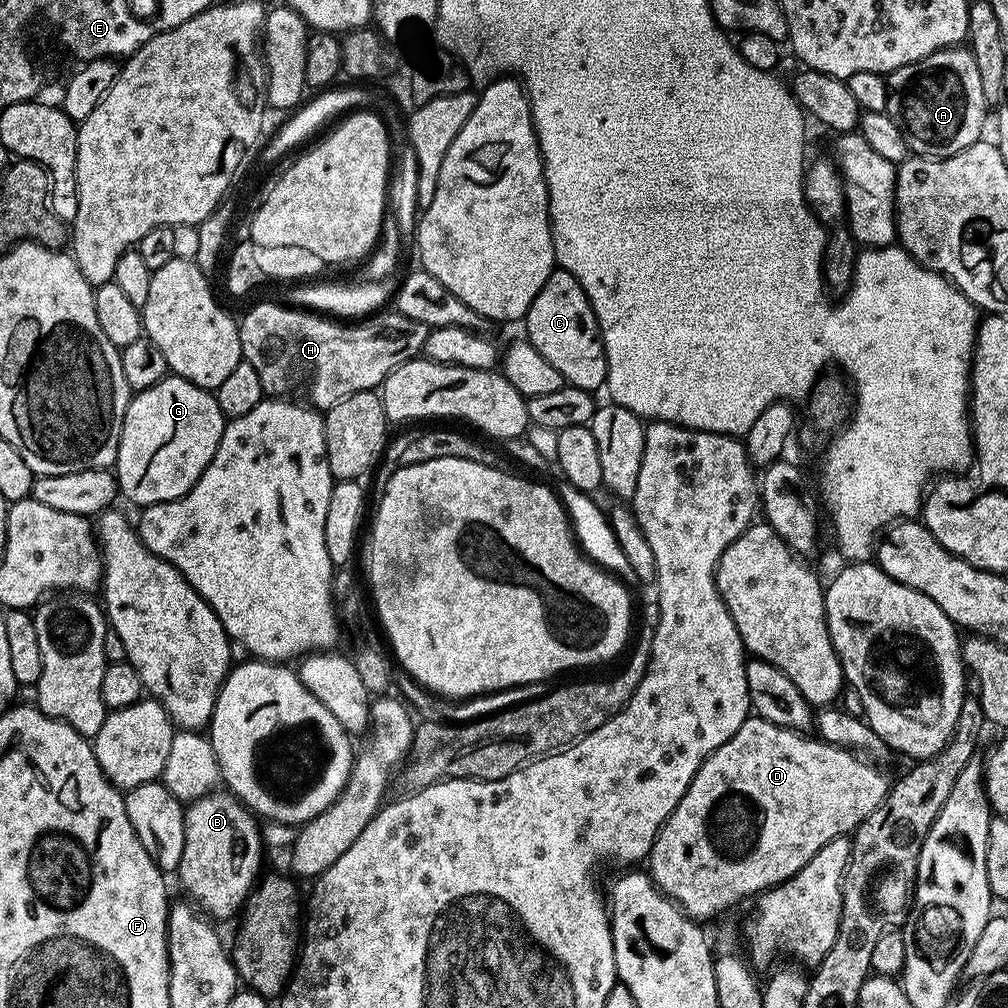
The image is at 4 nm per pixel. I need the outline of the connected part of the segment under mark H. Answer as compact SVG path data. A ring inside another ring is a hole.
M256 304L244 317L239 317L240 354L243 363L258 370L265 397L295 398L317 410L333 408L337 402L355 392L379 389L389 372L404 363L407 356L416 358L423 353L430 331L428 325L413 320L407 321L395 310L385 311L381 320L368 318L363 322L349 323L352 325L347 328L344 325L347 323L337 322L296 306L287 307L283 308L280 304Z

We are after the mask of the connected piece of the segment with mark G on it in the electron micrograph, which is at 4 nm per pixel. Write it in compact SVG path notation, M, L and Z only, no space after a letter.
M169 374L160 380L154 386L150 386L146 390L135 393L129 399L128 409L124 415L124 421L120 427L120 441L118 442L118 454L114 465L114 475L118 485L118 492L121 497L124 496L132 504L140 504L139 506L147 506L149 504L161 504L162 502L170 502L182 498L189 492L192 487L198 482L198 478L206 470L206 466L210 466L210 462L214 458L214 454L218 450L218 442L222 442L222 434L224 433L224 425L226 418L222 414L222 410L218 406L215 395L209 389L200 388L196 384L191 384L190 381L182 379L181 376Z

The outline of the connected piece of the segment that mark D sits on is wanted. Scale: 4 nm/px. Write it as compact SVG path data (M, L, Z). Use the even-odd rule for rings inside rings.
M750 718L726 743L714 749L704 759L698 772L694 774L686 794L682 794L682 802L678 802L678 806L674 806L670 818L657 834L646 861L646 871L657 888L665 896L671 898L691 920L705 922L704 920L710 919L711 916L716 916L719 912L724 912L727 908L742 903L747 896L759 897L761 892L766 892L784 880L789 880L795 872L802 870L802 866L806 866L806 862L810 862L810 858L814 858L814 854L818 854L818 850L822 850L822 846L826 846L826 842L830 842L836 836L848 836L855 832L856 827L867 816L874 814L874 810L888 797L890 780L880 773L883 771L879 767L873 766L857 753L849 752L847 748L826 744L819 738L807 740L808 738L807 735L794 732L791 728L772 724L768 720Z

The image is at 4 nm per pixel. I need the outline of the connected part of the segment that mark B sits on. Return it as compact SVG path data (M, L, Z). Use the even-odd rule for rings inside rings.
M227 790L210 791L185 807L186 846L178 877L189 896L185 897L213 921L235 917L261 875L260 855L266 852L266 845L261 825L256 823L257 817Z

